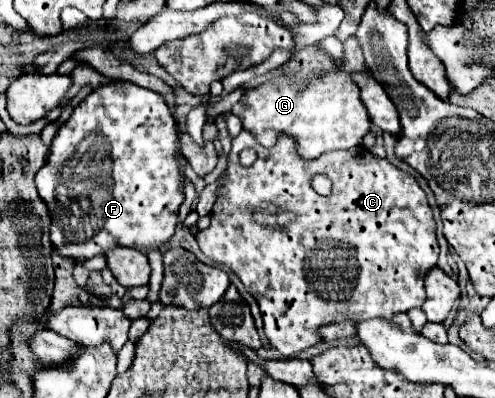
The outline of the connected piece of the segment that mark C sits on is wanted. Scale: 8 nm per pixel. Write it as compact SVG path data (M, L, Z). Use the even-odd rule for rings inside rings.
M245 130L237 138L233 138L233 146L229 150L229 164L227 164L227 182L223 184L223 188L217 190L217 200L215 200L213 212L211 212L211 226L197 234L197 244L209 260L225 264L231 272L235 272L239 276L239 280L245 284L245 290L259 304L259 310L263 316L263 330L265 330L265 336L269 338L269 344L275 350L279 350L285 358L291 358L293 354L321 342L321 334L319 334L321 326L341 322L347 318L351 318L355 322L369 320L369 318L391 318L393 314L407 312L415 306L423 306L425 276L437 264L437 256L439 256L439 244L435 238L435 220L433 220L433 212L431 212L425 192L421 190L421 186L415 182L415 178L411 174L395 168L387 158L375 158L373 154L369 154L363 148L349 148L349 150L334 150L322 154L317 160L303 160L295 150L293 138L283 134L283 136L279 136L275 146L263 148L255 140L255 136ZM243 148L257 150L257 160L249 168L239 164L239 152ZM315 174L325 174L333 180L333 190L329 196L319 196L317 192L313 192L311 178Z

